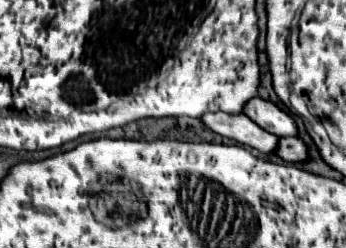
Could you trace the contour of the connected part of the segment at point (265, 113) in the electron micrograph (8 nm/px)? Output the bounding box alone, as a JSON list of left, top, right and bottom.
[244,96,296,136]

